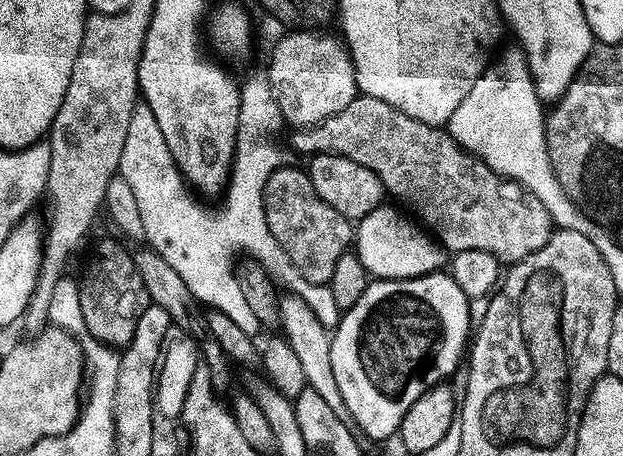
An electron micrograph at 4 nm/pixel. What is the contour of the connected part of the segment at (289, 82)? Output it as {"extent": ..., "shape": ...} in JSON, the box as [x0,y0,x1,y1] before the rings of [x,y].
{"extent":[266,28,358,128],"shape":[[[296,28],[277,44],[272,50],[272,63],[266,67],[278,108],[282,108],[285,123],[292,128],[317,126],[322,120],[342,112],[350,100],[358,97],[356,89],[356,69],[352,66],[352,55],[348,53],[345,43],[339,37],[331,38],[328,32],[317,32],[312,28]]]}

